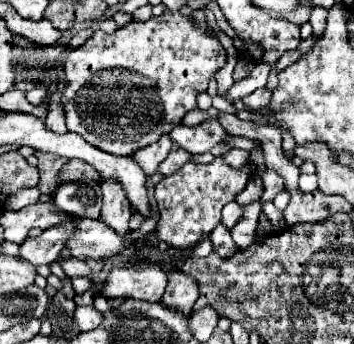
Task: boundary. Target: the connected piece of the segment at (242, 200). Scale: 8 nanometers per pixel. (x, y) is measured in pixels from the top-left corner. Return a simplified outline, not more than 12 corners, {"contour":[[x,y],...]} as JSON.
{"contour":[[260,177],[250,179],[236,203],[250,205],[258,201],[264,191]]}

